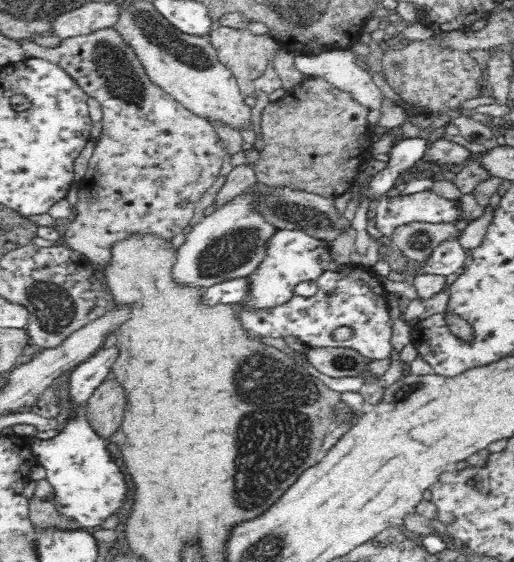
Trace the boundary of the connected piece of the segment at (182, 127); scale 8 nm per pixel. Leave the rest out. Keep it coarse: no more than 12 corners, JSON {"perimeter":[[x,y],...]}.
{"perimeter":[[109,27],[22,42],[102,107],[62,240],[181,234],[215,184],[215,127]]}

